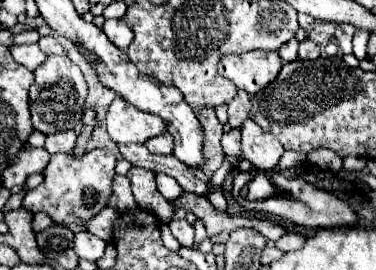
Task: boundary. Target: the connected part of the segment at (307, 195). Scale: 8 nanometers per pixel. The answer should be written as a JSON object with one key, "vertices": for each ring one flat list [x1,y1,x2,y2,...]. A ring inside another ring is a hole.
{"vertices":[[238,173,238,177,234,179,234,189,232,195,234,199,246,209,246,211,256,211,256,213,272,213,278,215,282,219,288,219,296,225,304,225,304,227,312,227,312,229,328,229,328,227,352,227,356,225,356,213,336,195,322,191,310,183,306,183,302,177,296,179,288,179,280,173,272,173,272,183,280,189,278,195,266,199,266,201,248,201,244,195,244,187,246,183,252,179,252,173]]}

